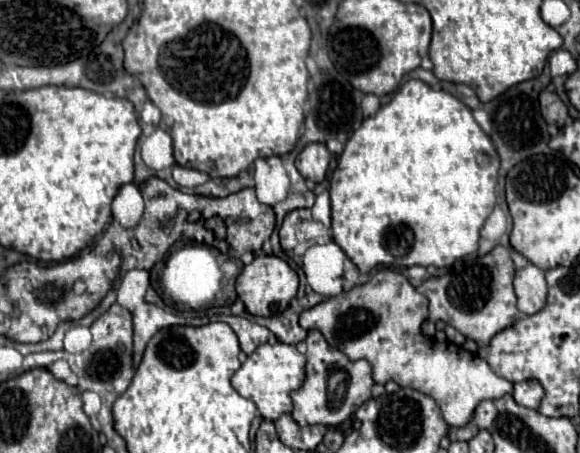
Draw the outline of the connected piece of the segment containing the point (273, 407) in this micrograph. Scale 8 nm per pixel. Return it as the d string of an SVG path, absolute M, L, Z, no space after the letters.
M280 341L274 345L264 343L264 345L258 345L258 349L252 355L248 355L242 367L234 373L232 387L242 397L254 401L260 415L266 421L276 421L280 415L292 411L290 393L294 389L300 389L300 385L304 385L304 379L306 379L304 365L306 365L306 357L294 345L286 345Z

